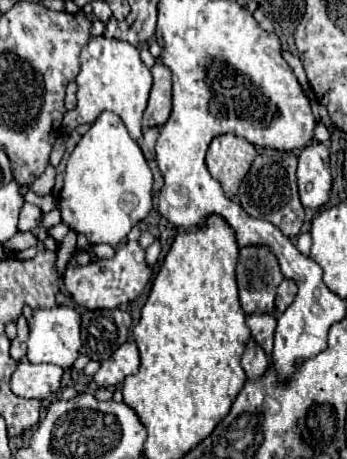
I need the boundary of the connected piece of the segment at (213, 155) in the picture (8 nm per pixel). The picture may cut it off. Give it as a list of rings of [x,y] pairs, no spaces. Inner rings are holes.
[[[229,133],[229,135],[219,135],[211,141],[205,163],[213,179],[221,183],[225,195],[235,197],[255,157],[257,151],[247,139]]]

